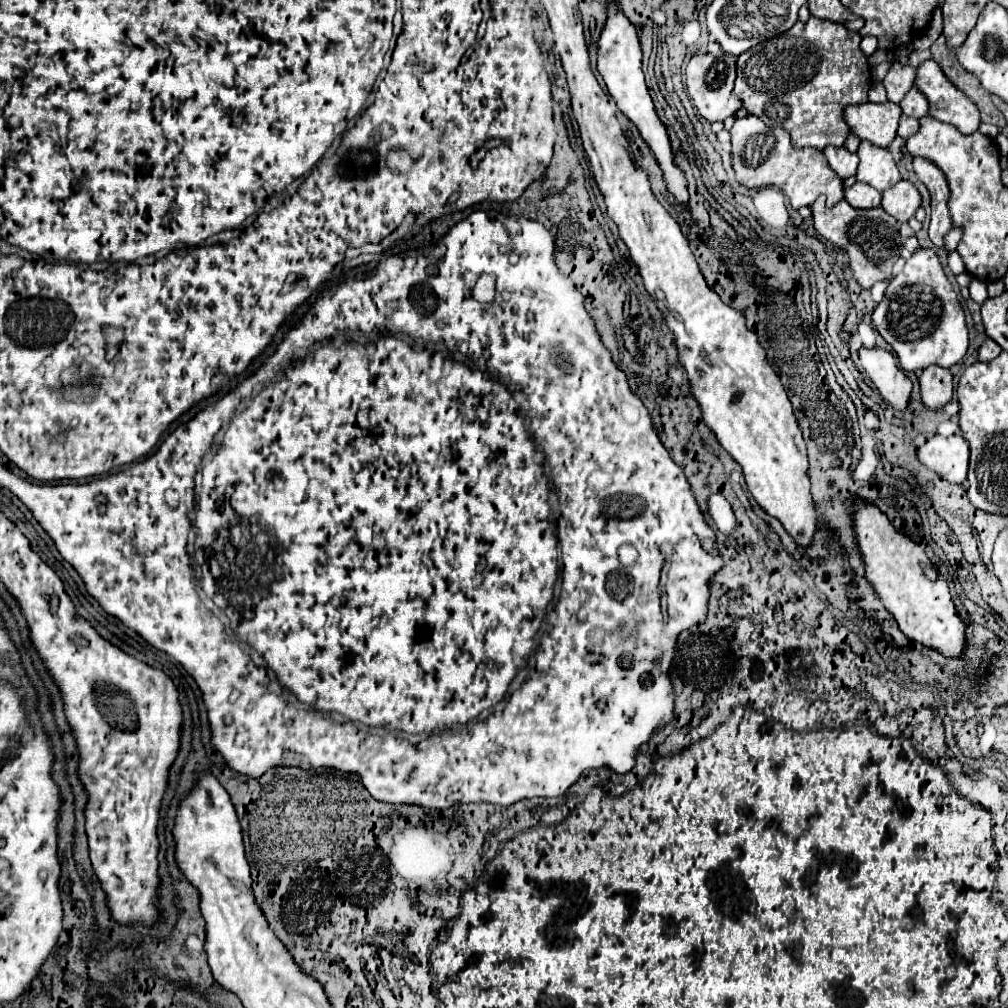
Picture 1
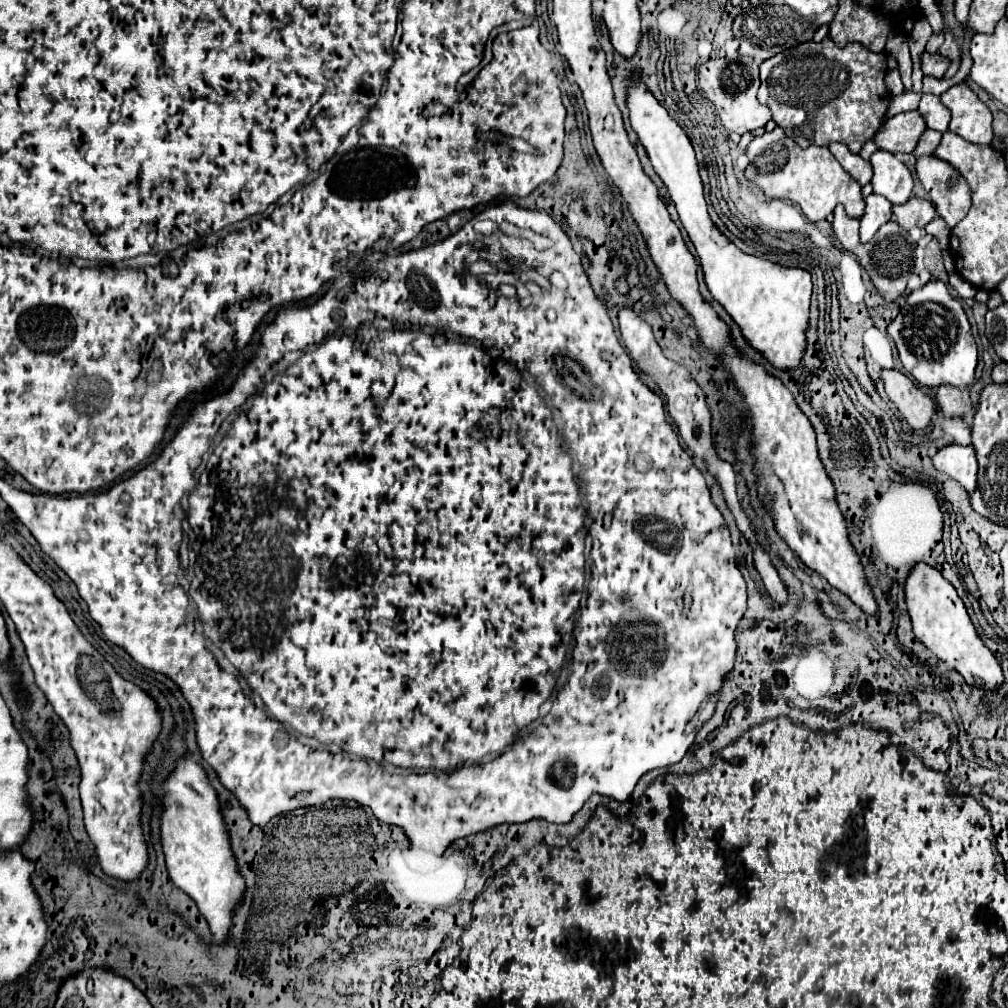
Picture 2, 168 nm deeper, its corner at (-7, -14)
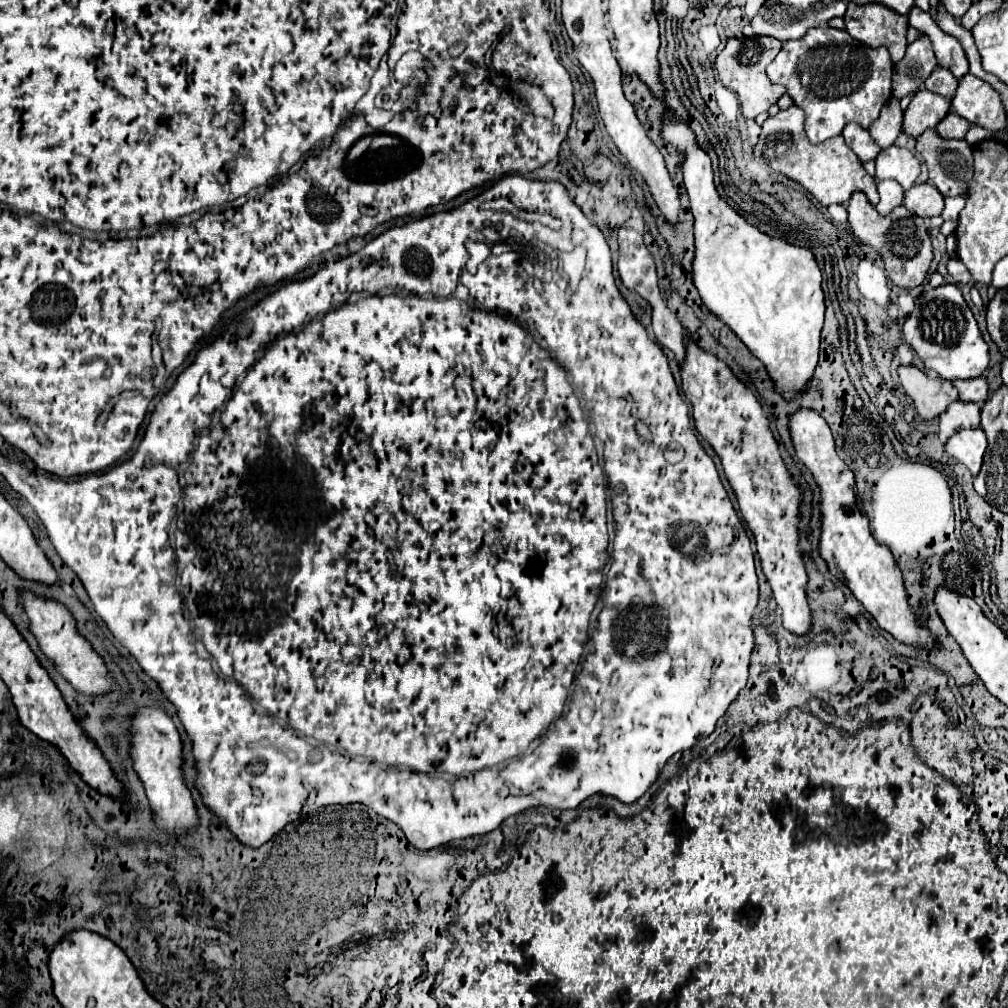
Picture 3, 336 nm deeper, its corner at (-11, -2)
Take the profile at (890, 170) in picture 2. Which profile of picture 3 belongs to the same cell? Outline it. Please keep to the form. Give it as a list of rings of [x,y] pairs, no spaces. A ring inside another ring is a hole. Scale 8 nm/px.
[[[890,145],[882,149],[876,157],[876,179],[894,179],[904,189],[910,189],[920,175],[920,161],[914,157],[912,151],[904,147]]]

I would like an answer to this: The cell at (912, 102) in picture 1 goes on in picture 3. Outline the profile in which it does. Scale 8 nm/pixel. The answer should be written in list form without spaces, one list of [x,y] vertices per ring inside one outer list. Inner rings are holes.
[[[936,67],[934,75],[930,75],[930,79],[926,79],[926,89],[942,93],[946,97],[954,97],[956,87],[958,87],[958,79],[946,67]]]

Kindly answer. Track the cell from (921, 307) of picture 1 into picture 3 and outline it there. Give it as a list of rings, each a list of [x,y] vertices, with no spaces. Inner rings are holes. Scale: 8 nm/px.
[[[940,285],[936,289],[926,289],[918,297],[914,313],[908,315],[902,327],[902,335],[904,341],[924,361],[926,369],[936,371],[944,379],[974,379],[982,377],[988,369],[988,345],[982,339],[978,323],[956,285]]]

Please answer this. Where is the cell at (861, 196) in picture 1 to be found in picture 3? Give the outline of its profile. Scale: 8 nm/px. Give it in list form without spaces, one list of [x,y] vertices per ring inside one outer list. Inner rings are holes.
[[[878,181],[878,193],[880,193],[880,203],[876,205],[878,211],[888,215],[894,207],[902,205],[904,201],[904,189],[896,181]]]

